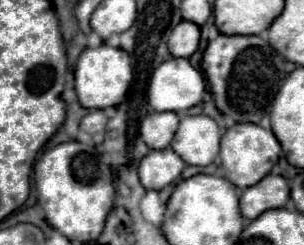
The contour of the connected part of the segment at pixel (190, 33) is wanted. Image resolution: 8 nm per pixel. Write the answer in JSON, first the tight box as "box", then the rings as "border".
{"box":[167,22,199,58],"border":[[[191,22],[177,24],[167,46],[173,56],[189,58],[199,48],[199,26],[191,24]]]}

